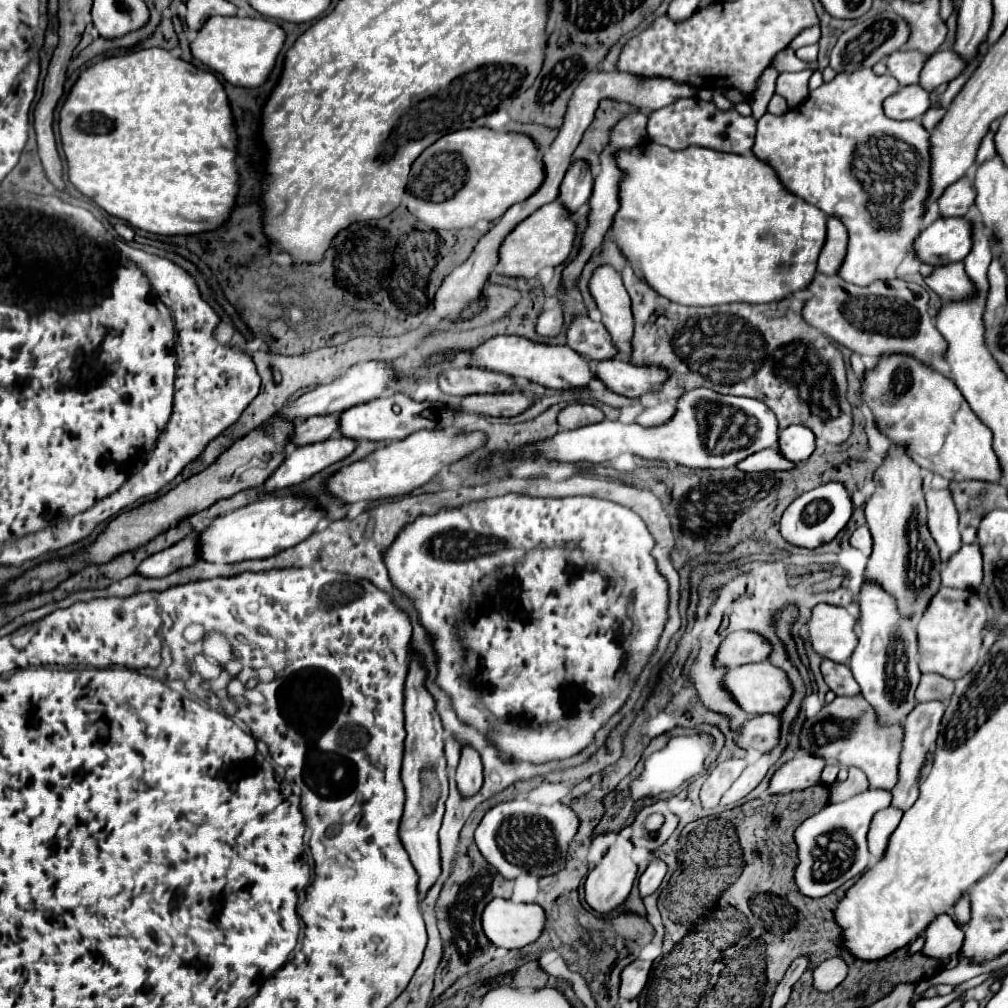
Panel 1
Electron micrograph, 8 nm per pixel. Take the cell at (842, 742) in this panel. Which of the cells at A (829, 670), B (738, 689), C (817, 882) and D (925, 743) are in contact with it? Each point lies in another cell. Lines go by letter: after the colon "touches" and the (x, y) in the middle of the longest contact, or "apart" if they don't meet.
A: touches (848, 696)
B: apart
C: touches (880, 788)
D: touches (898, 758)

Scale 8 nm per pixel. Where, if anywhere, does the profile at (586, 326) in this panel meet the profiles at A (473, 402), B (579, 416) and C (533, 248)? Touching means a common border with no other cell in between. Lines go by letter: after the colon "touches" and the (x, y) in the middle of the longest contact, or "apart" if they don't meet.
A: apart
B: apart
C: apart

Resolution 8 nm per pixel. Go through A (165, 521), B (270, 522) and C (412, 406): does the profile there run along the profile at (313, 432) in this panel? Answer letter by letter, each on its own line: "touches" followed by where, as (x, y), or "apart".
A: touches (291, 434)
B: apart
C: touches (339, 424)

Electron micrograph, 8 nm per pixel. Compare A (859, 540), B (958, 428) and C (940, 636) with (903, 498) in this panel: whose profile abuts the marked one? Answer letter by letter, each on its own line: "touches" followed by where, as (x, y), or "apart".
A: touches (872, 539)
B: touches (907, 454)
C: touches (929, 602)

